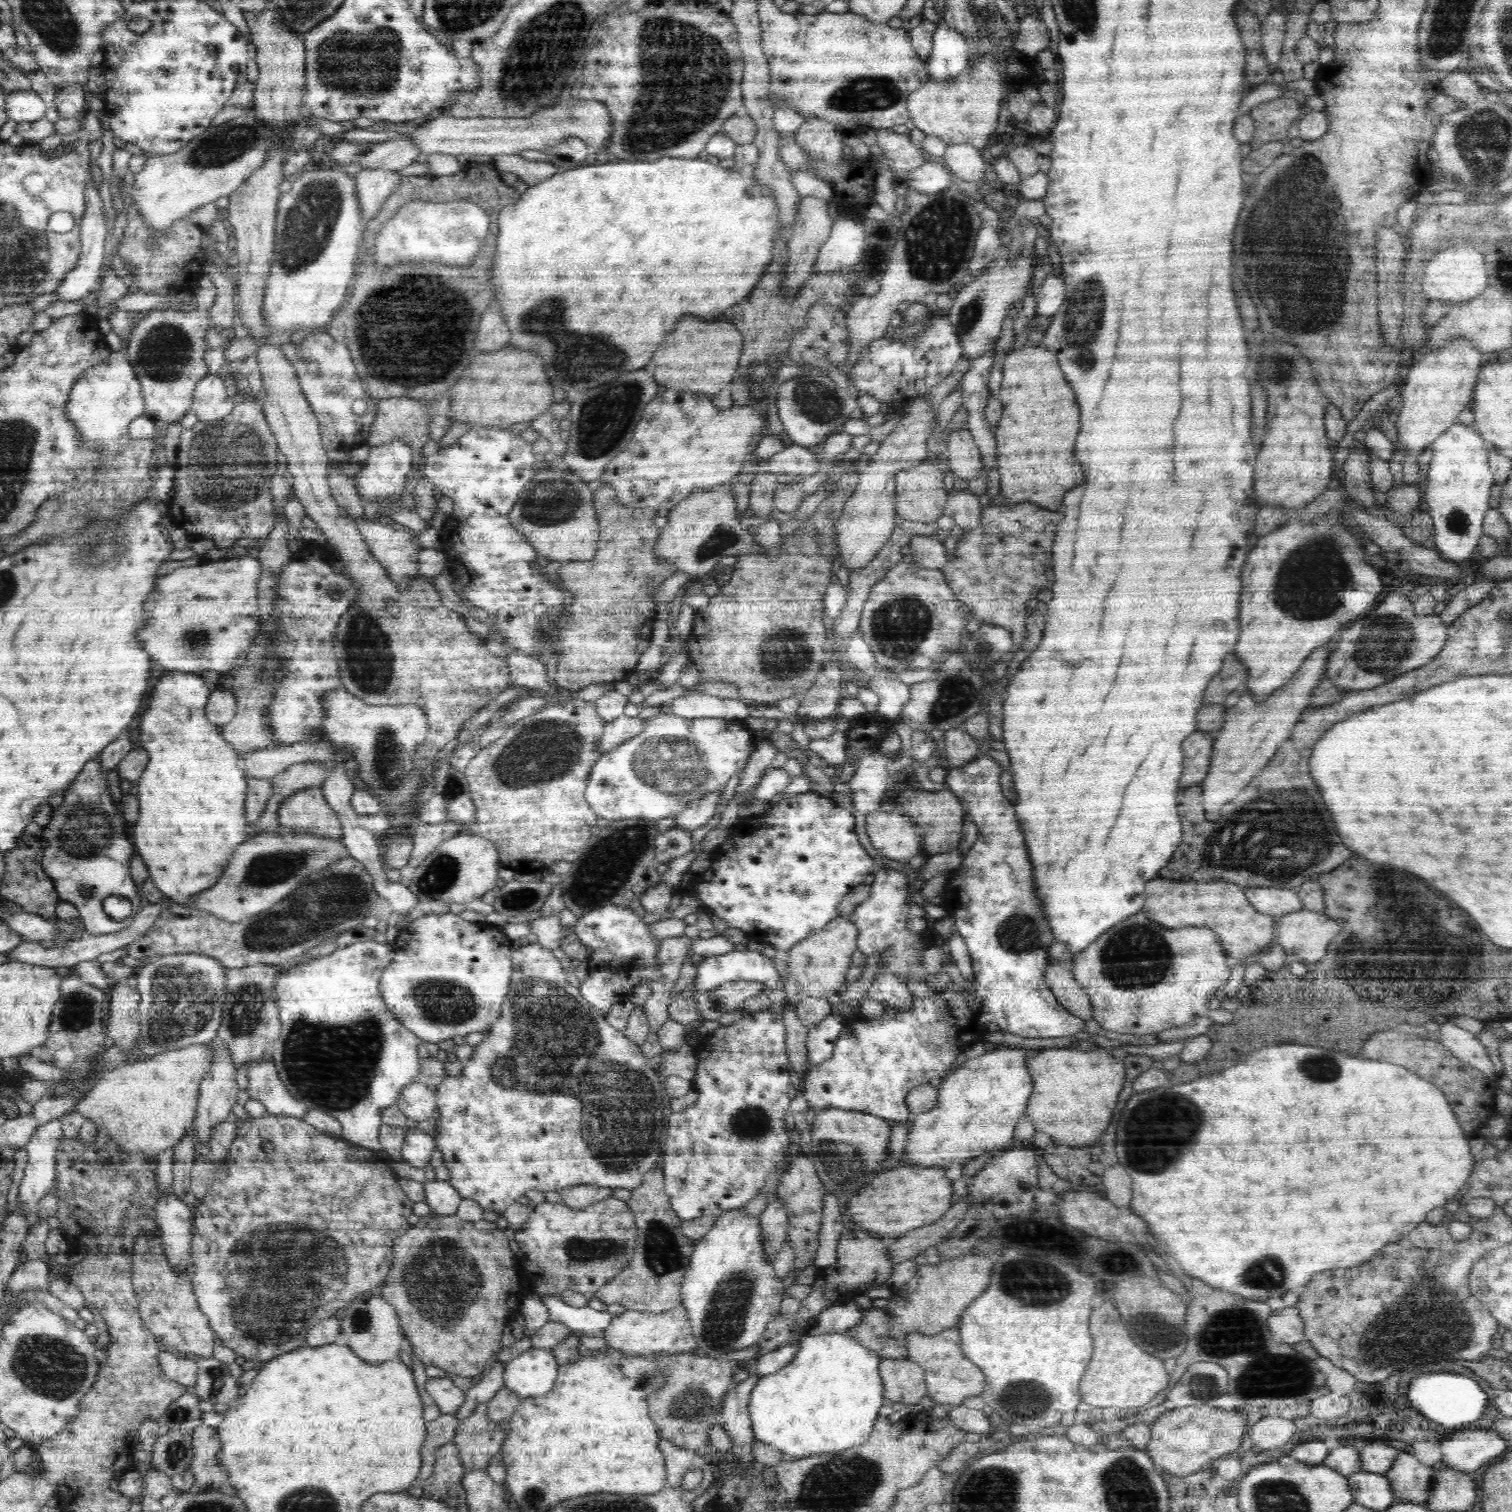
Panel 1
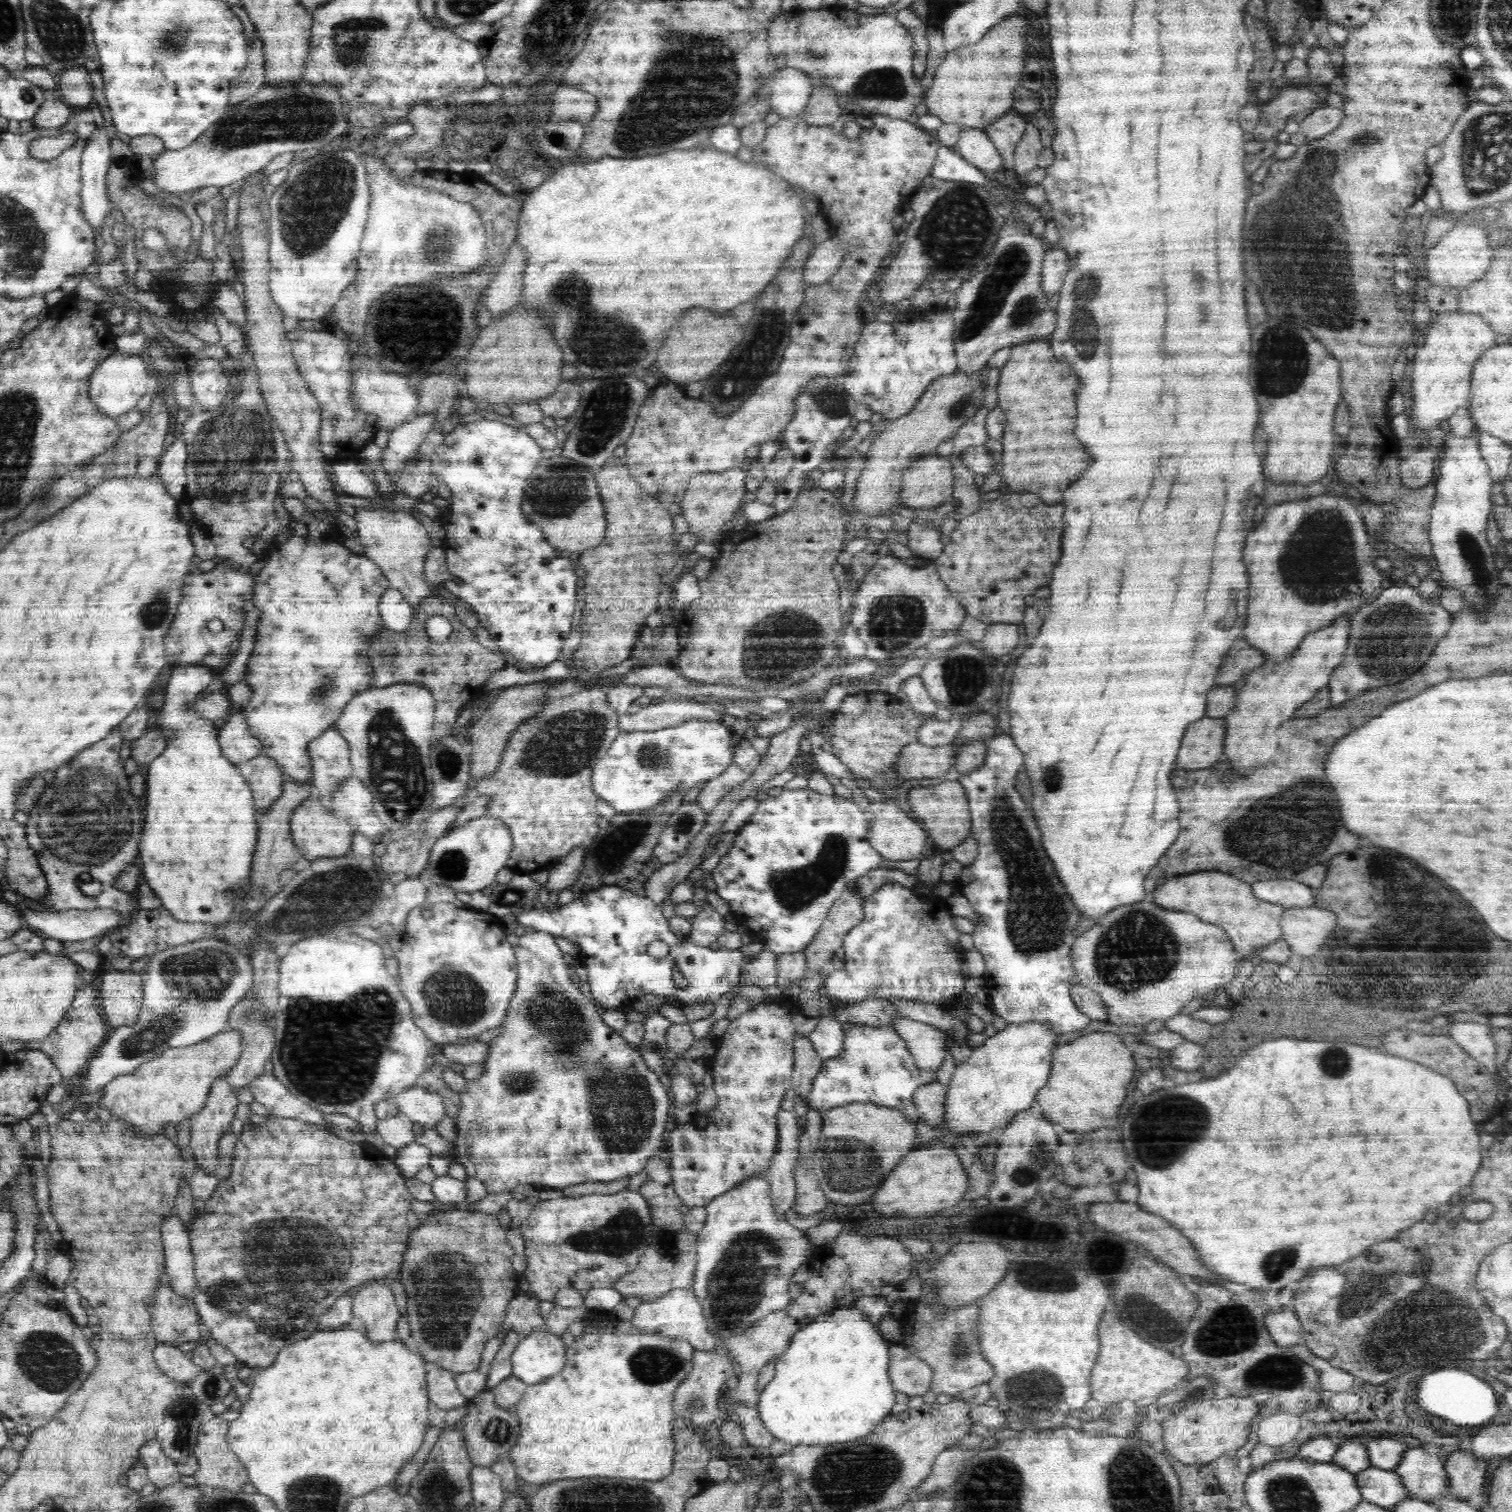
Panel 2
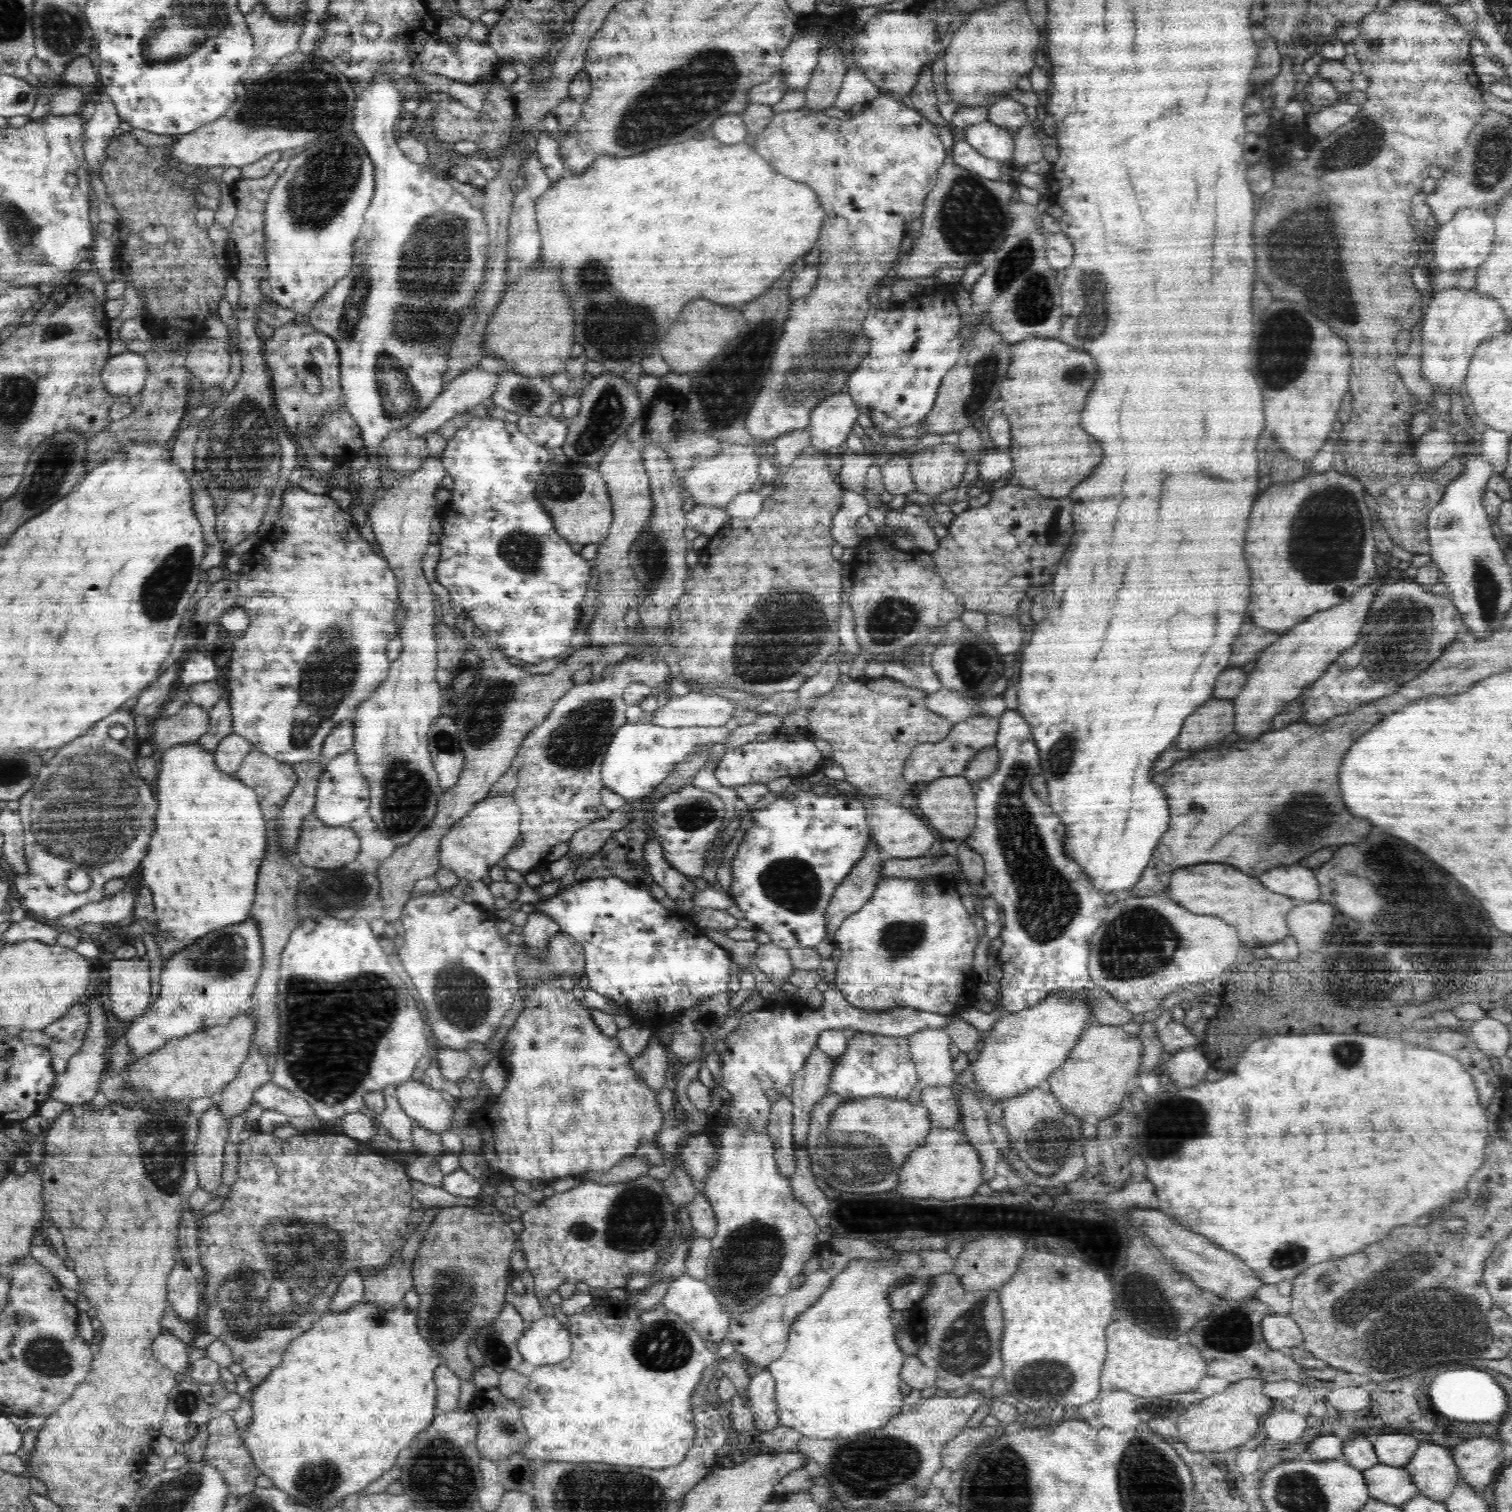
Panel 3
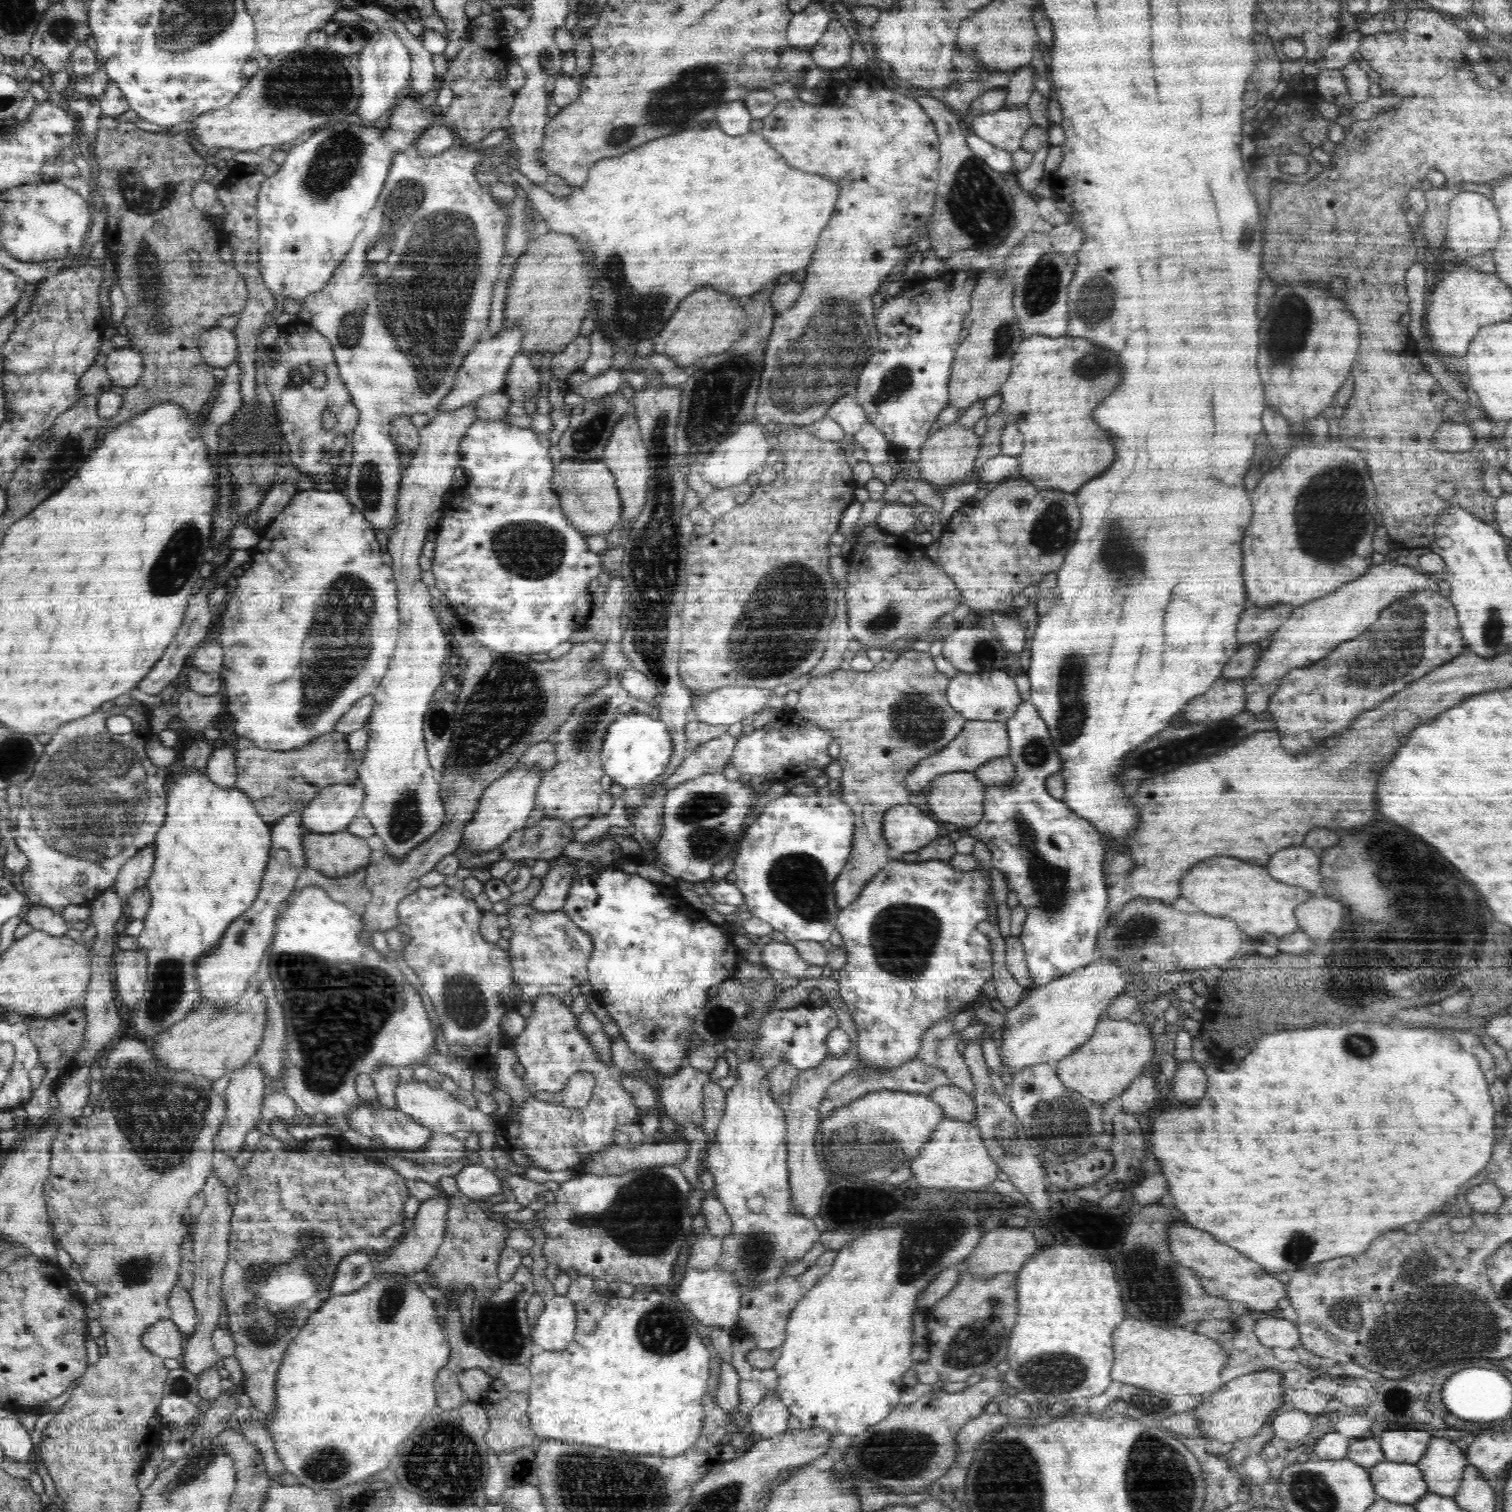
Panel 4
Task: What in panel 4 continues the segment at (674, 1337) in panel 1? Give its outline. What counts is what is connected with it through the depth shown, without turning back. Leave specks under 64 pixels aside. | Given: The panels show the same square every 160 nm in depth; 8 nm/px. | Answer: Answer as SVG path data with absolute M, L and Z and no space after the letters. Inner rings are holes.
M688 1267L683 1276L673 1299L683 1306L695 1321L708 1328L717 1326L728 1329L736 1326L743 1292L729 1272L715 1267L710 1270L696 1270Z

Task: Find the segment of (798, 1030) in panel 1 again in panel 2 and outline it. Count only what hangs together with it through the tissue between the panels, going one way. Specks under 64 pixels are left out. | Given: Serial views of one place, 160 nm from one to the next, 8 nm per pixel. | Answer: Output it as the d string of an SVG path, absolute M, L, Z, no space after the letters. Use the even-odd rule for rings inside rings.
M802 1033L793 1036L794 1066L791 1088L797 1097L807 1102L812 1090L812 1080L821 1071L823 1059L817 1055L810 1039Z

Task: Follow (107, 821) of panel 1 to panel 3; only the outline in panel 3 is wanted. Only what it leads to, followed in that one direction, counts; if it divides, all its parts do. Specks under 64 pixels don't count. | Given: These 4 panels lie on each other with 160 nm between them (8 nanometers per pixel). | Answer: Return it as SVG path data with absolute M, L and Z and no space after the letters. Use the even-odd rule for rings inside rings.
M120 710L104 718L86 736L72 740L60 748L50 762L40 768L32 788L19 800L23 821L24 857L28 872L15 878L21 906L38 917L56 920L63 914L74 912L90 903L104 899L104 884L116 877L127 878L135 874L148 852L148 840L154 832L157 800L154 785L146 784L140 776L137 759L142 741L136 739L136 722L131 711ZM76 822L76 828L66 824ZM78 867L88 869L92 886L84 892L74 892L66 886L66 878Z

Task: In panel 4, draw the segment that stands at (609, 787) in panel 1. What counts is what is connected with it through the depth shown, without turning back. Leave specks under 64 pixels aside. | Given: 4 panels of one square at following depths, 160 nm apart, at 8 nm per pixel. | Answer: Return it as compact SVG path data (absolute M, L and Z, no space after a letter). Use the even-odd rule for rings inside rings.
M641 710L618 715L608 726L602 747L601 760L605 774L625 789L647 786L660 774L664 774L673 754L668 727L661 719L655 720Z

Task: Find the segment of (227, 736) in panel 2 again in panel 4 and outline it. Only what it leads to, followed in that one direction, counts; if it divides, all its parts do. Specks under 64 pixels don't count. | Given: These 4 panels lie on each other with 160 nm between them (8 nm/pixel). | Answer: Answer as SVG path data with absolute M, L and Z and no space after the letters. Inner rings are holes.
M232 744L218 748L209 758L207 775L220 787L231 787L237 779L236 748Z

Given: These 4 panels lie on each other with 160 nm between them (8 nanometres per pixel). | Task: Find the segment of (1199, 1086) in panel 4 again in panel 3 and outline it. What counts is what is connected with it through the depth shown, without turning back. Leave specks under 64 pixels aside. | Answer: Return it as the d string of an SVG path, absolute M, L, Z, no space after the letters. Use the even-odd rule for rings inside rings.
M1188 1047L1173 1053L1164 1067L1177 1088L1190 1088L1205 1081L1212 1064L1200 1047Z

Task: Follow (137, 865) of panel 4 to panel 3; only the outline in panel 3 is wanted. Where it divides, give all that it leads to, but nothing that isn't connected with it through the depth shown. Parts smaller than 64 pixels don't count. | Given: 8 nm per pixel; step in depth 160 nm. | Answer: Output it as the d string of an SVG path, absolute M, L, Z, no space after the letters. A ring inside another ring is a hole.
M139 870L126 878L124 890L114 894L109 899L90 903L76 909L74 912L59 916L55 922L63 930L79 930L84 924L116 924L133 914L135 892L142 886Z

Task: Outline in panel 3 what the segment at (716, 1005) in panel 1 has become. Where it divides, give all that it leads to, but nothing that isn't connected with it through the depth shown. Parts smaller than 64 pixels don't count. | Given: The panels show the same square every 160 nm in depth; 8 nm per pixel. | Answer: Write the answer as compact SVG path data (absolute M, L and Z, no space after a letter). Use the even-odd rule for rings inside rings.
M773 943L762 944L756 949L755 962L758 970L768 977L788 977L795 972L788 949L779 948Z

